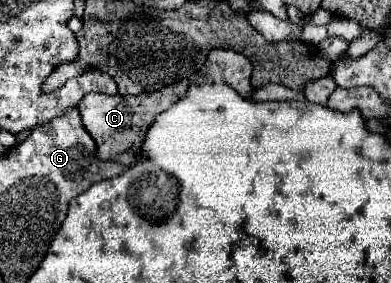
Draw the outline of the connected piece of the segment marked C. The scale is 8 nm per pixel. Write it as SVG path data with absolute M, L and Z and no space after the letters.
M186 79L172 83L164 87L162 91L152 93L140 93L140 95L102 95L102 93L88 93L78 109L82 115L82 123L86 131L92 135L98 147L98 157L102 161L116 161L124 167L132 165L134 153L138 153L140 143L146 135L146 129L152 125L152 121L166 111L170 105L174 105L184 93L186 93Z

